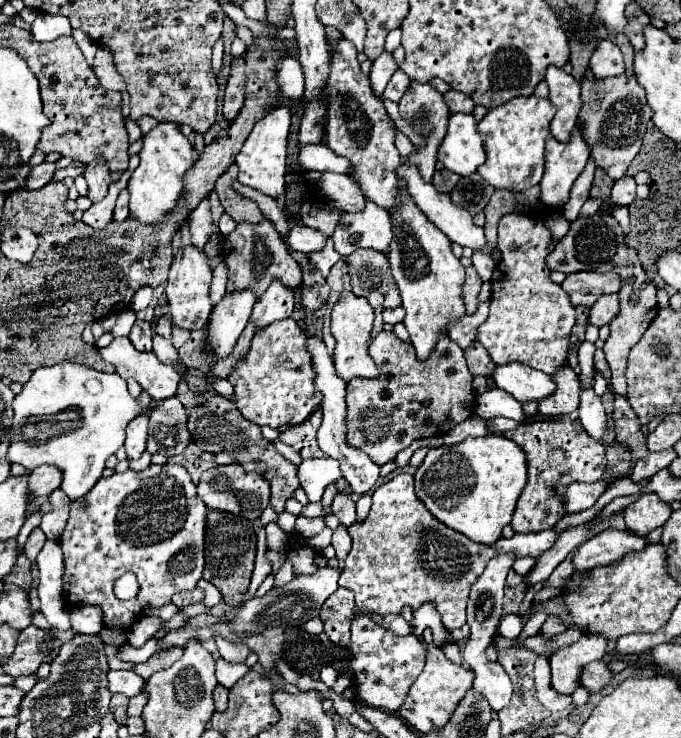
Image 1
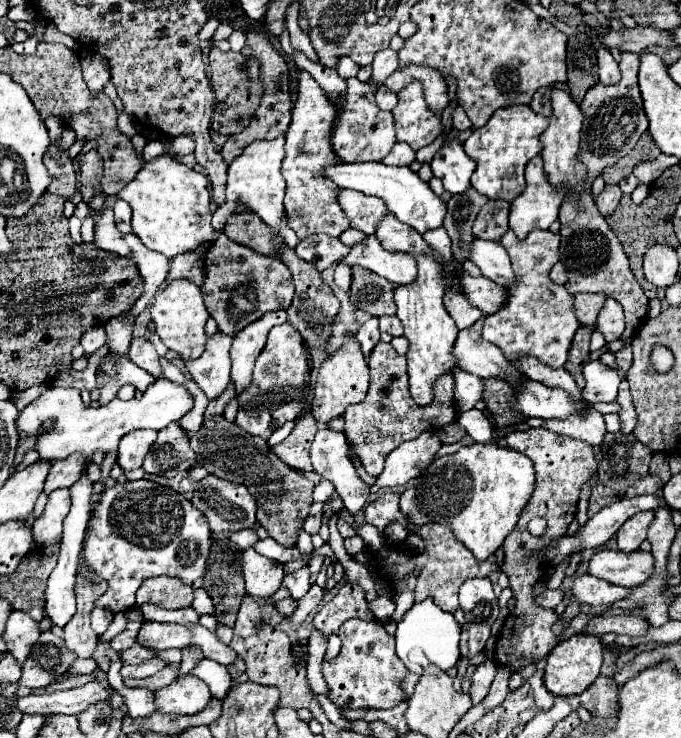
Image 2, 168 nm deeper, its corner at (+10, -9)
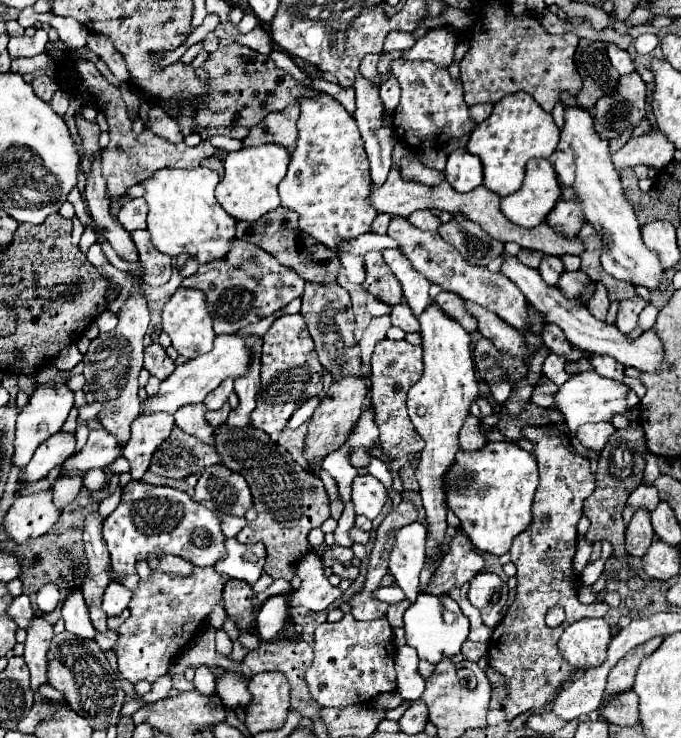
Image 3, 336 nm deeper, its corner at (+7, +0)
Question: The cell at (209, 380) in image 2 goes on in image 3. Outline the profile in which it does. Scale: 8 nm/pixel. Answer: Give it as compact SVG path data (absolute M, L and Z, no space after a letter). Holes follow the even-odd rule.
M227 377L215 391L211 391L211 395L207 395L207 399L203 403L207 405L207 409L219 409L227 401L231 391L233 391L233 379Z

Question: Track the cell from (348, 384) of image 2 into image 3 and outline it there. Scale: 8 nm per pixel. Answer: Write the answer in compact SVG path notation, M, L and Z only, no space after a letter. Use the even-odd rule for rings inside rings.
M347 375L347 377L341 377L339 381L333 379L333 383L329 385L325 397L321 399L321 403L315 409L313 417L309 419L309 431L307 431L307 459L309 461L323 459L331 451L339 449L345 443L349 431L353 429L355 421L359 419L359 415L365 409L367 393L369 393L369 379L367 377Z

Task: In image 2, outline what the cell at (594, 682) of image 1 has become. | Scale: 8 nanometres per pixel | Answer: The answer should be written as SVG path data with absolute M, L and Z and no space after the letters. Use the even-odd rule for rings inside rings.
M598 676L594 684L590 684L584 694L580 694L580 704L594 716L600 718L616 718L620 710L618 686L608 676Z

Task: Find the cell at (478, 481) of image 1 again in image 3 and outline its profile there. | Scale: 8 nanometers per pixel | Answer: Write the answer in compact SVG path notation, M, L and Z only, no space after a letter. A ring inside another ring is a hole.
M489 441L477 451L457 451L455 463L443 479L447 507L459 517L473 547L493 555L507 553L513 537L529 527L537 485L535 457L511 441Z

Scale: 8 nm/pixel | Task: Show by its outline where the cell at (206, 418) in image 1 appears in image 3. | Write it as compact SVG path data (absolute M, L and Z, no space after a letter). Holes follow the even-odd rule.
M227 423L215 429L215 451L221 457L221 463L241 473L253 493L253 507L257 509L259 517L247 523L239 533L237 541L241 543L257 543L261 541L267 549L267 563L265 573L273 579L287 579L291 581L293 567L307 555L307 533L313 527L321 527L325 519L329 519L327 507L327 491L321 479L313 473L303 469L299 463L291 459L283 447L279 447L265 431L259 431L253 425L247 427L229 427Z

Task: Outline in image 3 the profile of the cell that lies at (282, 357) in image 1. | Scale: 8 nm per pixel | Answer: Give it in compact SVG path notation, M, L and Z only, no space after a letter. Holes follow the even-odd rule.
M299 313L275 319L269 331L263 335L263 341L261 389L257 393L257 407L251 413L251 423L271 435L285 427L291 413L301 403L323 391L323 367L317 359L313 339L309 337L303 315Z

